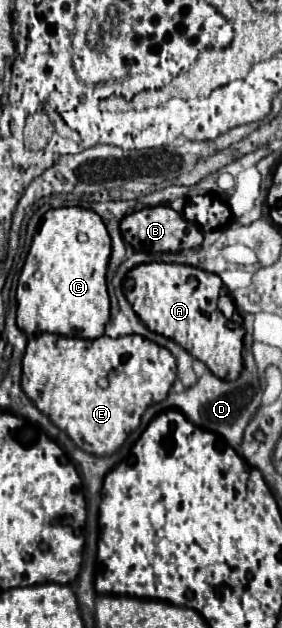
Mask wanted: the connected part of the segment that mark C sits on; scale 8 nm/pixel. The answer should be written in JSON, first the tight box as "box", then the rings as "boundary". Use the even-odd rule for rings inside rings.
{"box":[16,206,110,340],"boundary":[[[80,206],[48,210],[20,274],[16,290],[18,328],[26,334],[52,332],[86,340],[104,336],[104,326],[110,320],[106,290],[110,252],[108,230],[94,210]],[[82,234],[86,242],[80,242]]]}

